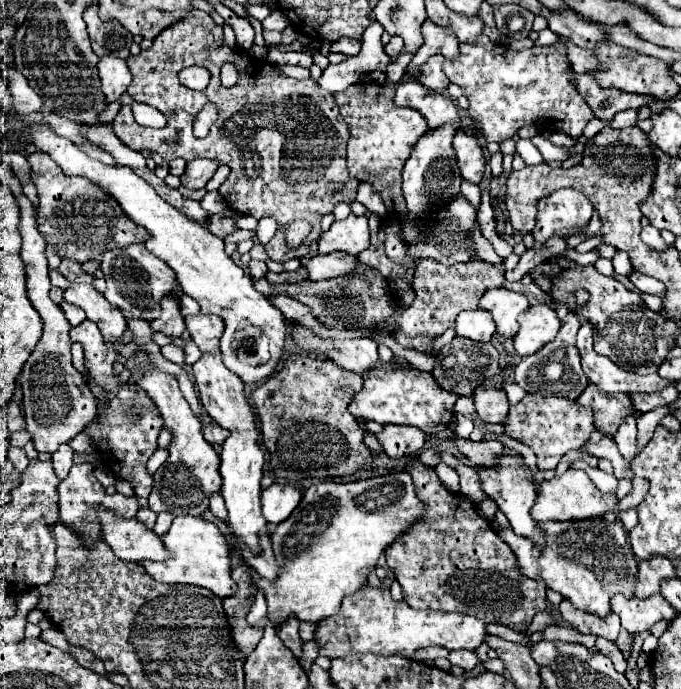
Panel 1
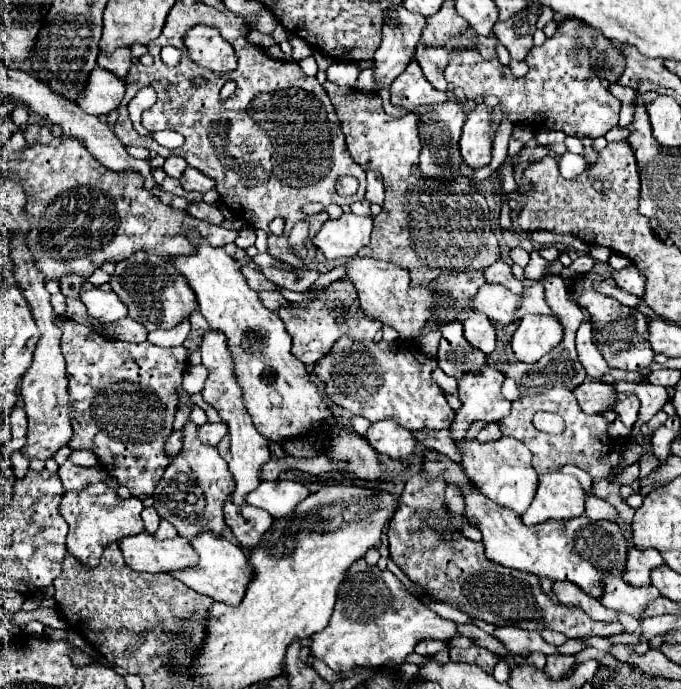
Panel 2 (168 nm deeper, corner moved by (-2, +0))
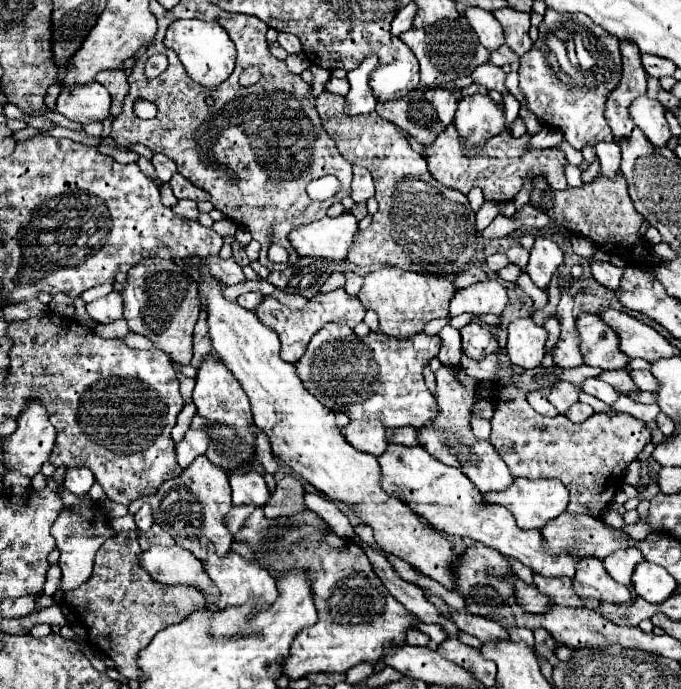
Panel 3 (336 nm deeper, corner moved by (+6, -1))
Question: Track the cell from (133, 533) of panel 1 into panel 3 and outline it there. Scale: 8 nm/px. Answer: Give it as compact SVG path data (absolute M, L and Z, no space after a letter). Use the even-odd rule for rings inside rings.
M171 545L171 547L151 547L139 555L139 565L155 581L167 585L193 585L205 591L207 607L217 609L217 589L213 581L203 573L203 565L191 551Z

